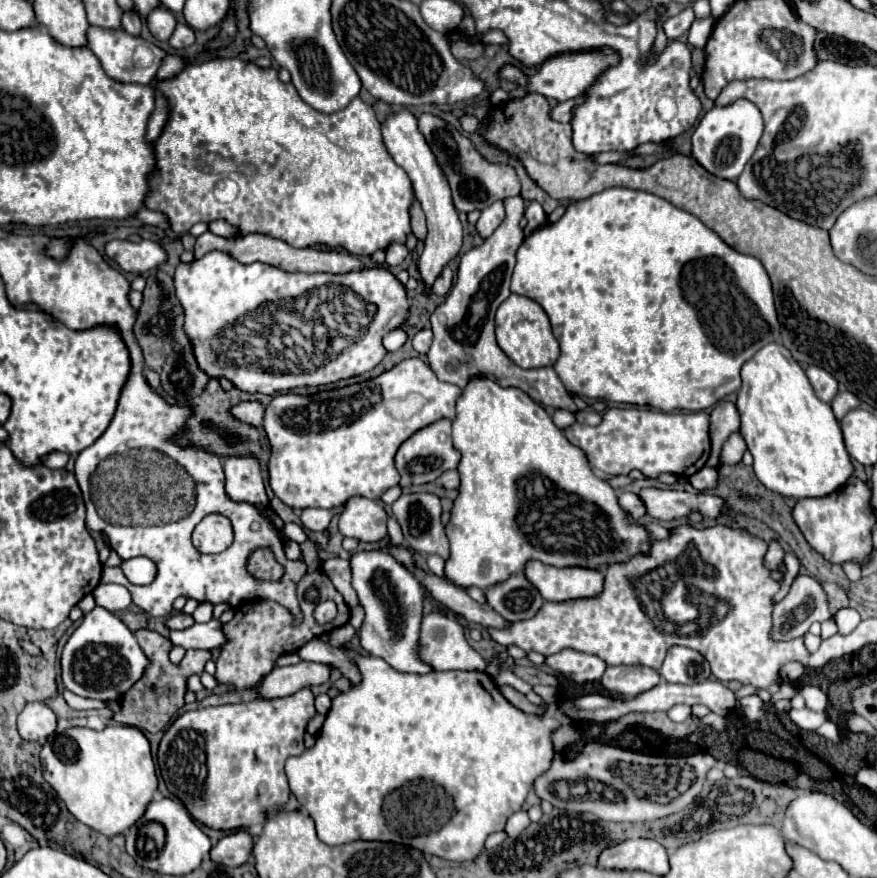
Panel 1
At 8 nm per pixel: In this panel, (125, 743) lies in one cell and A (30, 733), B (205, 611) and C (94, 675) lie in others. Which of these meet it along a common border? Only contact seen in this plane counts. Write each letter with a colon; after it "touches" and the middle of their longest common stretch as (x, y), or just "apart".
A: touches (47, 737)
B: apart
C: apart

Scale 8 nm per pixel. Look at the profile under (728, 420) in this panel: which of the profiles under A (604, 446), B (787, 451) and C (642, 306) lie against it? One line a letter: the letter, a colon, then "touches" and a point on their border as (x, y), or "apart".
A: touches (710, 438)
B: touches (739, 415)
C: touches (718, 402)

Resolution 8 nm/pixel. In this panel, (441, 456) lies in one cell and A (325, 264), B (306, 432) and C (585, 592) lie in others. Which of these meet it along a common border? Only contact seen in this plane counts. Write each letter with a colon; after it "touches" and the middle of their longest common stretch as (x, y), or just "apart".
A: apart
B: touches (408, 438)
C: apart

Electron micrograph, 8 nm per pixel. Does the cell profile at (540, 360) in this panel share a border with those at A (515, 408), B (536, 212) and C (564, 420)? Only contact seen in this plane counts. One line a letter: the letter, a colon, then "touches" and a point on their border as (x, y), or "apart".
A: apart
B: apart
C: apart

